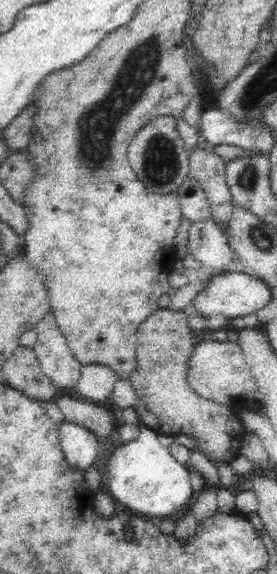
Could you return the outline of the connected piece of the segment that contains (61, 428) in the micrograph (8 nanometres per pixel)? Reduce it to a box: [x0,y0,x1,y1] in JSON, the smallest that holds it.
[58,420,97,472]

